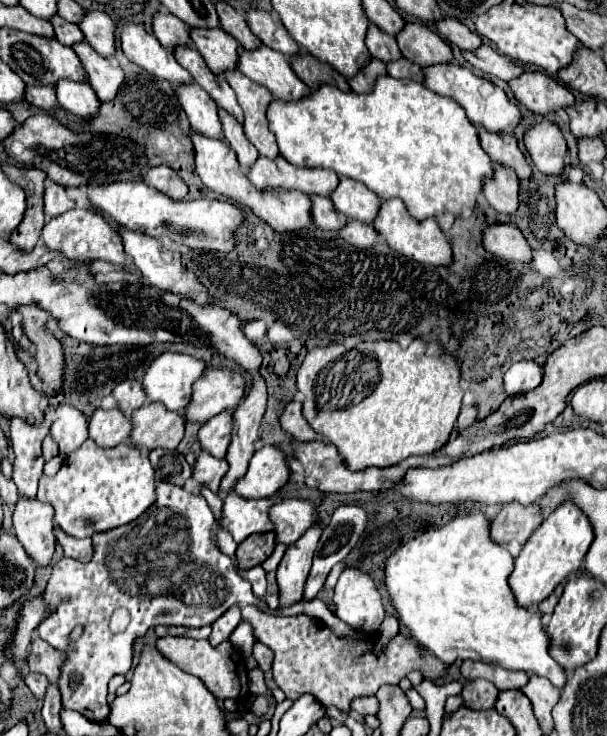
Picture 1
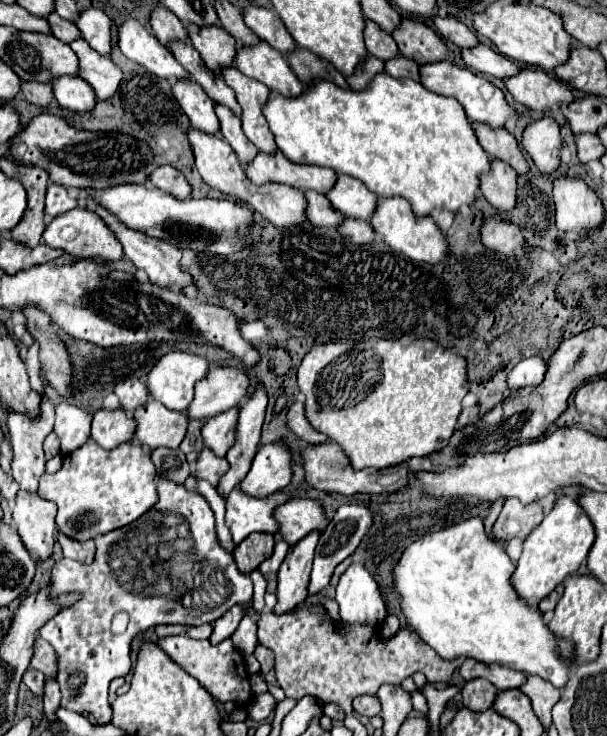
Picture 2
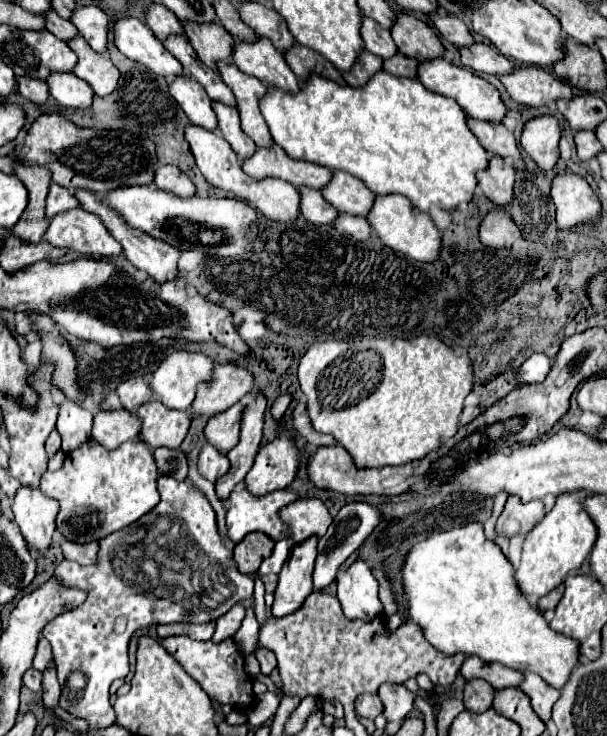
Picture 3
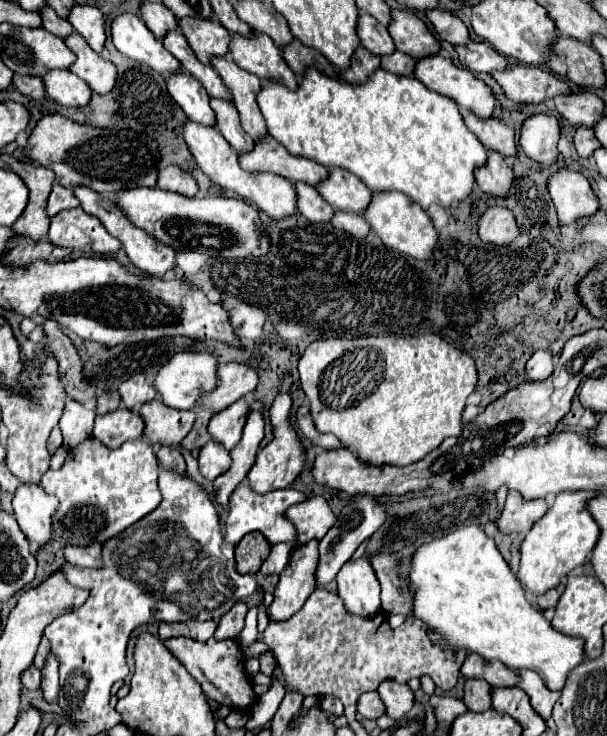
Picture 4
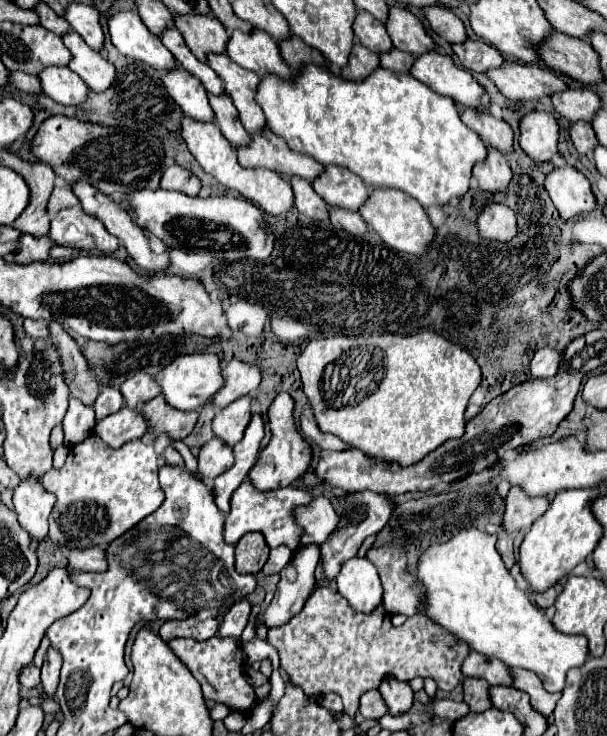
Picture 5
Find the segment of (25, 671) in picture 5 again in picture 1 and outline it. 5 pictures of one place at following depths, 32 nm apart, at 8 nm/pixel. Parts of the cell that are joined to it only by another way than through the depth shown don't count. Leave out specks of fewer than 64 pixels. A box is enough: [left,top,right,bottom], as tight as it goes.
[24,672,48,698]

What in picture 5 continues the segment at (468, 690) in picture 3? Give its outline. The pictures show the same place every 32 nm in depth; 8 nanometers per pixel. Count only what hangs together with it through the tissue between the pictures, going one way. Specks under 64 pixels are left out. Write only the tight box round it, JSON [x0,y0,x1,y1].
[464,678,490,712]

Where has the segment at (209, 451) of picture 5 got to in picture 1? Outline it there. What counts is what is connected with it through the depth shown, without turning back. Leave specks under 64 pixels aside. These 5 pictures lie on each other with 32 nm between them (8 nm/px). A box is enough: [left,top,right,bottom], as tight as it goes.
[192,450,228,492]

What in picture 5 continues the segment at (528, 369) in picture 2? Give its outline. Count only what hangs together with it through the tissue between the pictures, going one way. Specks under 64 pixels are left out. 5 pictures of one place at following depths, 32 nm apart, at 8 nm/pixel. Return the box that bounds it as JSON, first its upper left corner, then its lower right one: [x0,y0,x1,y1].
[530,348,564,378]

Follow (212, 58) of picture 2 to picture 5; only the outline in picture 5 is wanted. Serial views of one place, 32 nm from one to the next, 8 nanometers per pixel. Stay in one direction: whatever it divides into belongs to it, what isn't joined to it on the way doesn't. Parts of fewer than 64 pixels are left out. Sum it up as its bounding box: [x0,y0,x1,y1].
[174,16,228,62]

